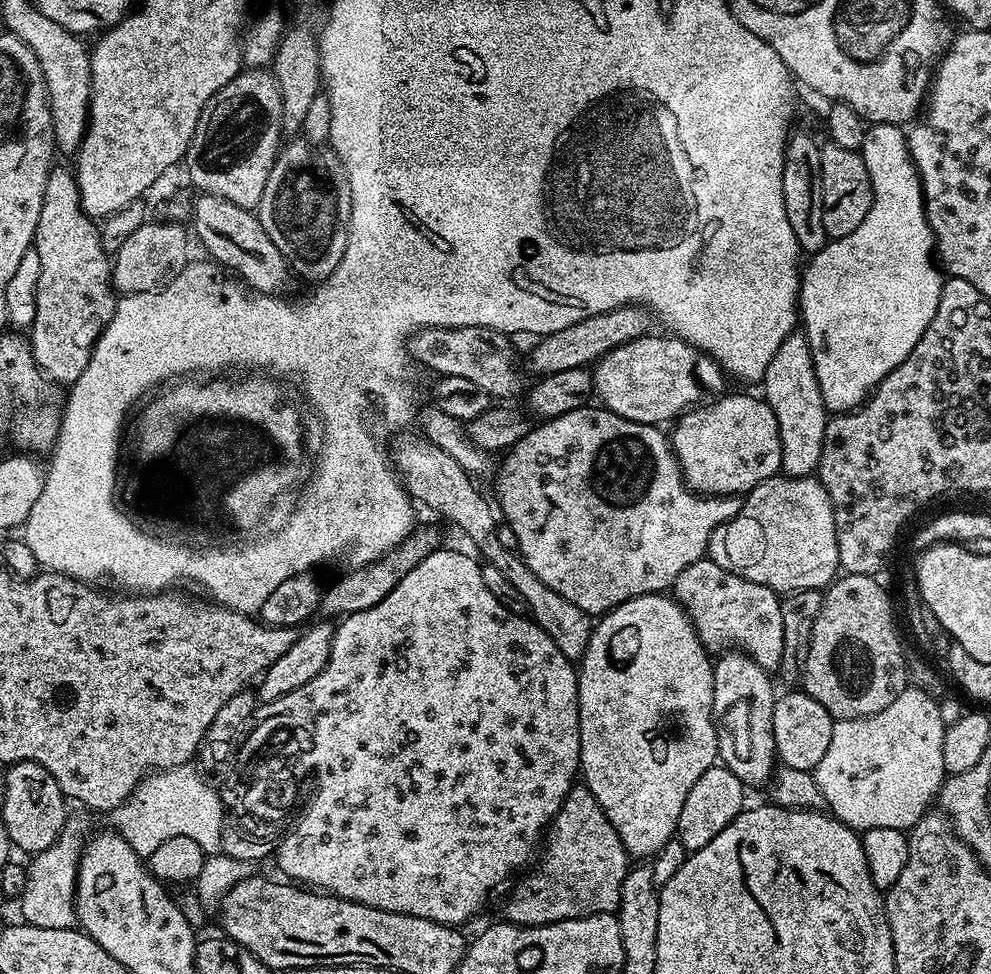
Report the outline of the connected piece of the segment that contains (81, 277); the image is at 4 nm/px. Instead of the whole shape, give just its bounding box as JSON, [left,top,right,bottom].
[32,166,118,386]

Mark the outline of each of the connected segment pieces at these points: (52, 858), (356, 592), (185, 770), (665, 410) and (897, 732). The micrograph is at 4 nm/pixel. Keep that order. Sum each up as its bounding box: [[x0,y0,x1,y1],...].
[[18,826,82,930],[319,527,442,618],[110,763,226,858],[591,334,726,426],[814,686,946,834]]

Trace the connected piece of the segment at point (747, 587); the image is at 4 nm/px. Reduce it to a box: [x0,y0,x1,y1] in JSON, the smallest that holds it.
[674,558,782,674]

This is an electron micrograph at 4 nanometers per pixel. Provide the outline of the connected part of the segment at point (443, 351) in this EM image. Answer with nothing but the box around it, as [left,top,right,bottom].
[407,328,525,398]

